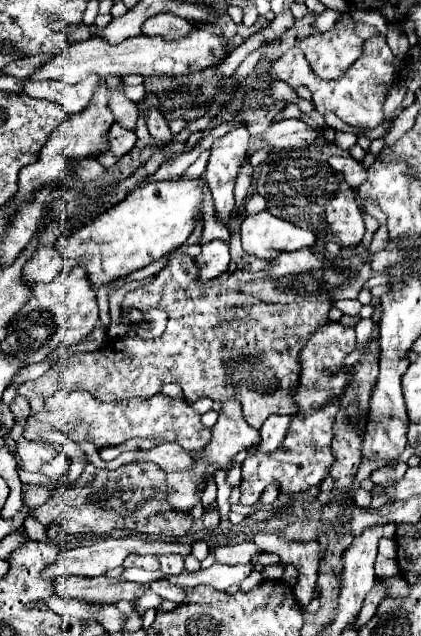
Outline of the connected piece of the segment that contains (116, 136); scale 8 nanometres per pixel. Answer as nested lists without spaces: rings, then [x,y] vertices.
[[[114,122],[114,126],[110,128],[110,134],[108,134],[108,150],[98,158],[98,162],[106,168],[114,166],[124,154],[128,154],[132,150],[132,146],[136,144],[138,136],[136,136],[136,130],[126,130],[122,128],[118,122]]]

